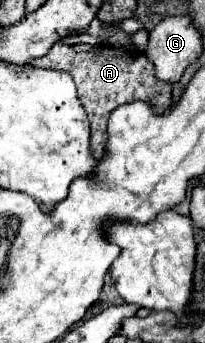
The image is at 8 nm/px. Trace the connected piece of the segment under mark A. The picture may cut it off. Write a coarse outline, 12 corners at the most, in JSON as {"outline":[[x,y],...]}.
{"outline":[[55,44],[31,66],[73,76],[101,158],[113,108],[171,104],[139,50]]}

